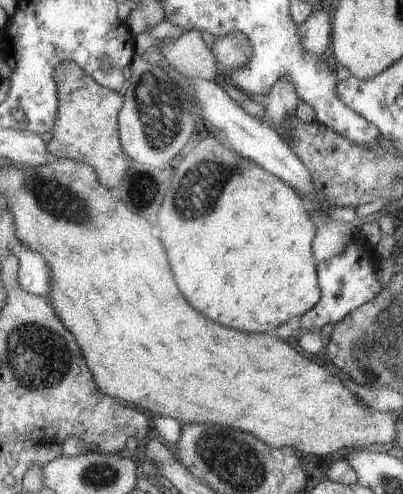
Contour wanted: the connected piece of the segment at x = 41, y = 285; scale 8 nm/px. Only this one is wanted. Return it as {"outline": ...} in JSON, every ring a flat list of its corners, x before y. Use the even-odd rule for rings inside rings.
{"outline":[[15,238,7,252,18,258,18,283,22,290,48,298,52,288,52,272,48,260,40,252,34,252,28,244]]}

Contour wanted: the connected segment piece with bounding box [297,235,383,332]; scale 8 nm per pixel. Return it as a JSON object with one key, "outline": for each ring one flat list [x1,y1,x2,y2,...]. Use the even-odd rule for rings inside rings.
{"outline":[[358,235,346,244,342,253,336,254,330,260,318,263,316,269,321,298,311,310,297,318,299,331,319,332,327,324,336,325,352,310,378,296,378,292,382,290,383,286,376,278,378,265,373,247]]}

